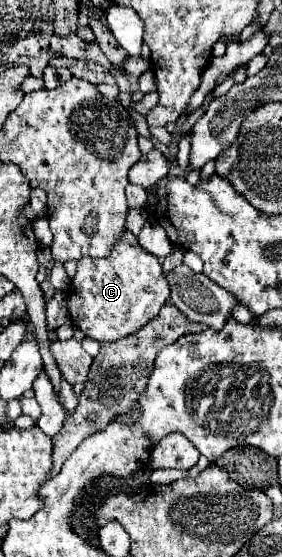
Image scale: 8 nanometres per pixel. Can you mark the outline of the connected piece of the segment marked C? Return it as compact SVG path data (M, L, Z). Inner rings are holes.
M122 232L106 258L82 256L78 260L76 280L68 290L68 310L76 328L98 342L112 342L128 336L152 320L166 304L170 286L162 276L158 258L146 252L132 232Z

